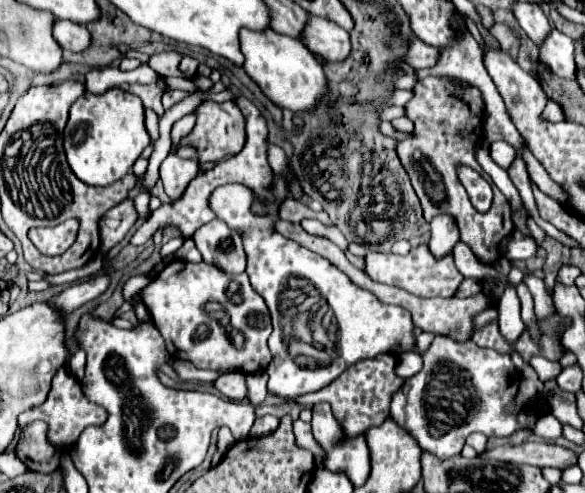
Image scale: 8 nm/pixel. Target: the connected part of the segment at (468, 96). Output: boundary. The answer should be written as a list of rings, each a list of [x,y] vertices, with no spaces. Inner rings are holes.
[[[428,76],[414,86],[414,98],[406,104],[406,116],[414,120],[416,138],[400,142],[396,152],[406,172],[410,174],[412,186],[422,202],[424,218],[430,220],[438,212],[452,214],[458,222],[462,240],[472,248],[472,252],[484,264],[494,264],[502,242],[514,230],[508,200],[498,188],[494,188],[494,192],[498,192],[498,202],[492,202],[490,210],[480,214],[472,206],[464,186],[458,180],[460,166],[470,166],[480,172],[480,166],[474,160],[472,152],[474,140],[480,136],[484,120],[484,100],[480,96],[480,90],[476,90],[474,86],[458,88],[446,76]]]

